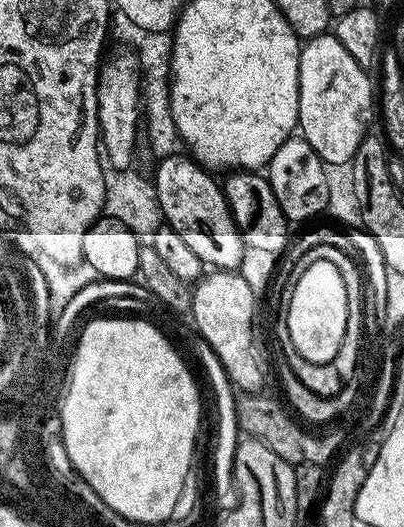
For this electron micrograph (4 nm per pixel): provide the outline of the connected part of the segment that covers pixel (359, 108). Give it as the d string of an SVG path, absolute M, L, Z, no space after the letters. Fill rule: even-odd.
M325 34L323 36L311 37L301 47L300 50L300 119L298 121L299 131L302 133L302 139L310 145L314 151L320 155L320 159L325 165L329 164L347 164L354 158L354 154L358 150L358 146L363 142L364 137L369 135L370 128L368 123L372 120L372 112L374 116L374 80L369 73L362 70L362 66L358 66L358 62L354 62L354 58L350 58L350 54L346 51L346 46L342 46L342 42L338 42L338 38L334 34Z

